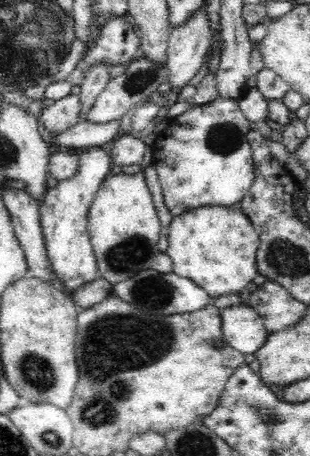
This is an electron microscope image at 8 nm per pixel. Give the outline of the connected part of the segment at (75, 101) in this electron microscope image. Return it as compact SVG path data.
M69 94L55 101L53 105L45 106L38 120L43 123L47 133L63 133L73 127L81 121L79 95Z

